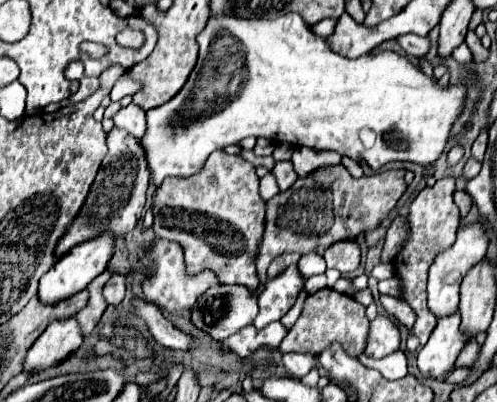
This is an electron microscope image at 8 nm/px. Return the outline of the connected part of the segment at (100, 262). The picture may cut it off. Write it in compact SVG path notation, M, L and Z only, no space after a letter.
M101 233L101 235L97 235L97 239L89 239L85 243L75 245L73 249L69 249L41 277L41 281L39 281L41 301L43 303L57 303L57 299L67 299L67 295L83 291L97 275L101 275L107 269L107 263L113 257L113 251L115 251L115 235L113 233Z

